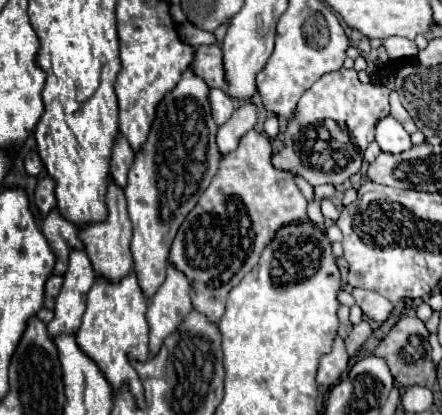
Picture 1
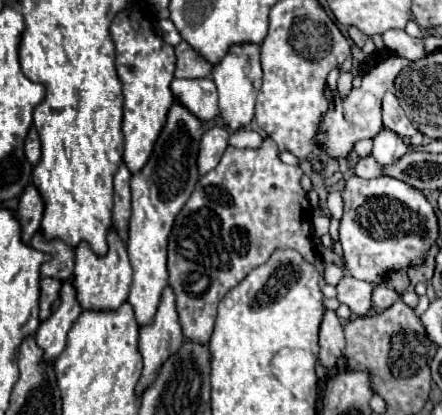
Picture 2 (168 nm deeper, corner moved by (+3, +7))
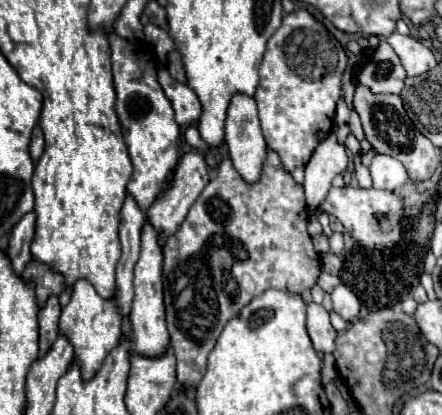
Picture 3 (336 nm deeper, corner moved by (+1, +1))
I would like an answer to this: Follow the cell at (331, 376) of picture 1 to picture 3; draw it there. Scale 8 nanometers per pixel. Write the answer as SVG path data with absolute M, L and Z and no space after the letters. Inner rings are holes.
M307 303L307 333L313 341L315 351L319 353L331 353L335 349L335 337L337 331L329 323L329 313L323 309L323 305Z

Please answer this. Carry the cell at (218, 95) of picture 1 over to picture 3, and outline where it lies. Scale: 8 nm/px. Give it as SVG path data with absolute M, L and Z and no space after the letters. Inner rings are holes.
M163 65L159 67L157 79L159 79L159 85L163 87L167 99L171 101L171 105L175 109L177 123L181 127L195 123L199 119L199 111L201 111L199 99L195 99L195 93L185 83L179 83L173 77L169 77L169 73Z

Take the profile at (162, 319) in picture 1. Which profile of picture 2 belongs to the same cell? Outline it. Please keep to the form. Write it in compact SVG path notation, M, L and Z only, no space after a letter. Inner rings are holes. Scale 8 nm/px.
M165 287L161 295L161 303L157 307L157 313L149 325L143 325L139 329L139 349L143 355L143 375L137 383L137 395L143 393L143 389L153 381L157 375L157 369L163 365L163 361L181 345L183 331L179 323L177 303L173 287Z

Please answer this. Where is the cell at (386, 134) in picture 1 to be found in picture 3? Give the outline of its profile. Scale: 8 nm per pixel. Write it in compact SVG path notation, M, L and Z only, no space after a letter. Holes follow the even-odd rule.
M375 155L371 161L371 177L375 189L399 191L407 183L405 167L391 155Z

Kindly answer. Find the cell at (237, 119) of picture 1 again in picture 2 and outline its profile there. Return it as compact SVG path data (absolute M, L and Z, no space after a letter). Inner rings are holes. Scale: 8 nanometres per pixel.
M217 123L209 131L205 131L205 135L201 139L201 153L199 153L201 175L205 175L209 169L213 169L219 163L219 159L223 157L225 149L229 145L227 141L229 141L229 131L223 123Z

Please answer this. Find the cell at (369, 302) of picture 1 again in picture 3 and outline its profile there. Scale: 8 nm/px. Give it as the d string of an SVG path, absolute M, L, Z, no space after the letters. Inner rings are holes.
M337 285L331 291L331 301L333 301L333 311L341 315L345 321L351 321L353 317L357 317L359 307L361 307L359 299L347 285Z

